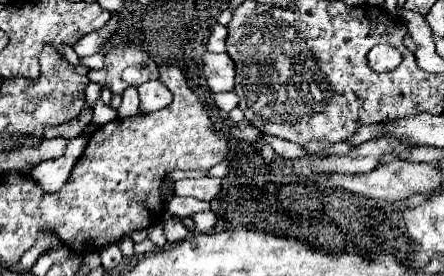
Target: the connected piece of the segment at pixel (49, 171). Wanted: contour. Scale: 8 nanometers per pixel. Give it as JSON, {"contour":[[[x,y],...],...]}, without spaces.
{"contour":[[[83,136],[69,140],[63,156],[53,158],[53,160],[45,160],[33,168],[33,172],[31,172],[33,180],[45,192],[57,192],[67,182],[69,172],[71,172],[73,164],[79,160],[79,156],[83,154],[85,146],[87,146],[87,138],[83,138]]]}

